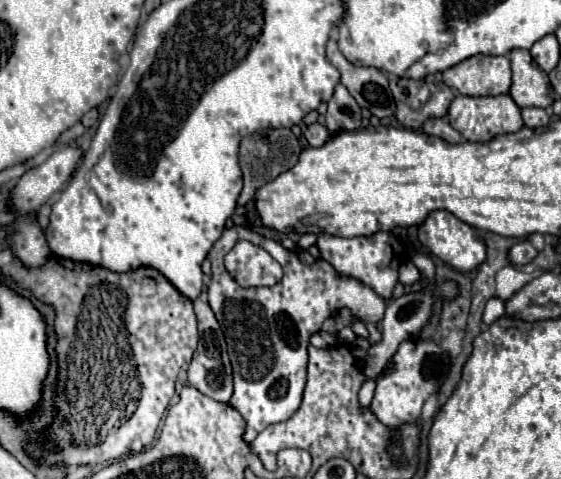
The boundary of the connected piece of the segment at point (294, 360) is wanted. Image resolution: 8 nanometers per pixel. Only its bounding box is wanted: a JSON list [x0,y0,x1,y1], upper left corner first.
[207,226,385,442]

